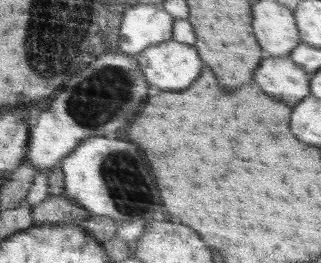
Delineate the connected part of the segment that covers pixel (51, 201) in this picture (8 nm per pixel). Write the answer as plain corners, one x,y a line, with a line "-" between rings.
68,197
46,198
31,208
33,226
80,223
90,216
87,208

